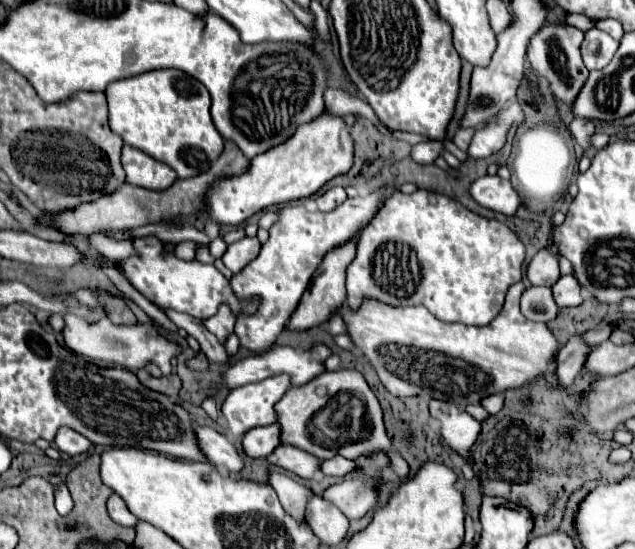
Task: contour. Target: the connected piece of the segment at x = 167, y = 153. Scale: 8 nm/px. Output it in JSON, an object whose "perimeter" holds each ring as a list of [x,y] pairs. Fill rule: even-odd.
{"perimeter":[[[157,69],[149,73],[141,73],[123,81],[115,81],[107,87],[107,101],[109,101],[109,125],[111,129],[123,137],[127,145],[141,149],[143,153],[167,163],[181,179],[201,175],[215,163],[215,159],[223,151],[223,137],[215,129],[209,107],[211,97],[209,91],[199,83],[195,77],[177,71],[177,69]]]}

